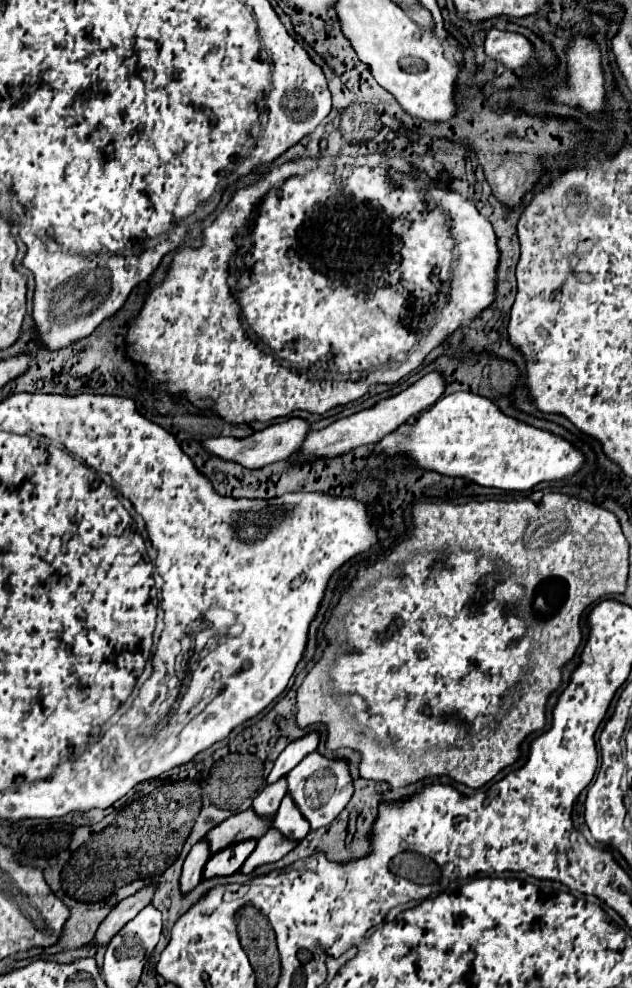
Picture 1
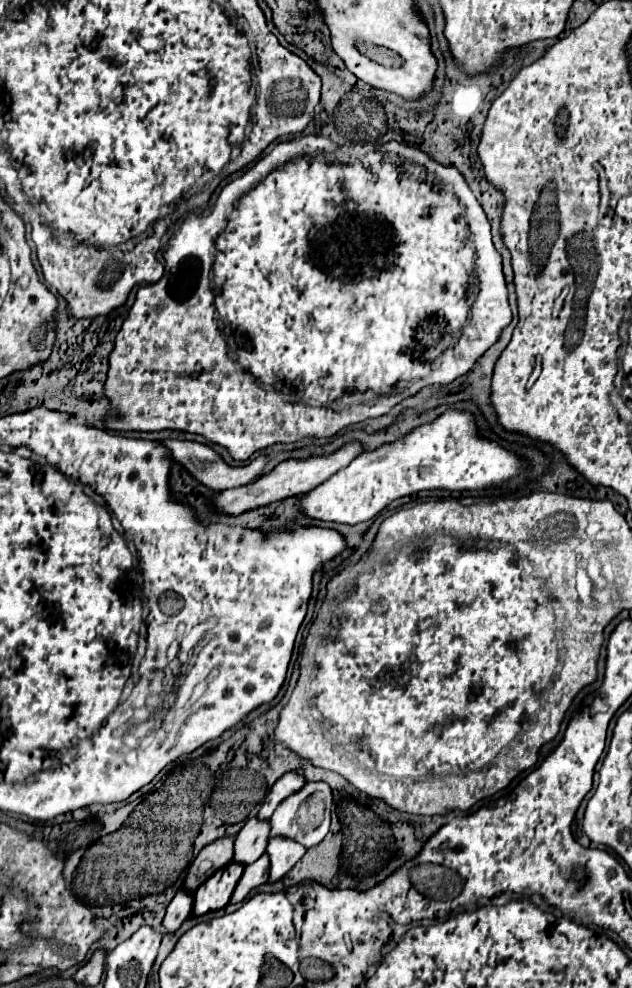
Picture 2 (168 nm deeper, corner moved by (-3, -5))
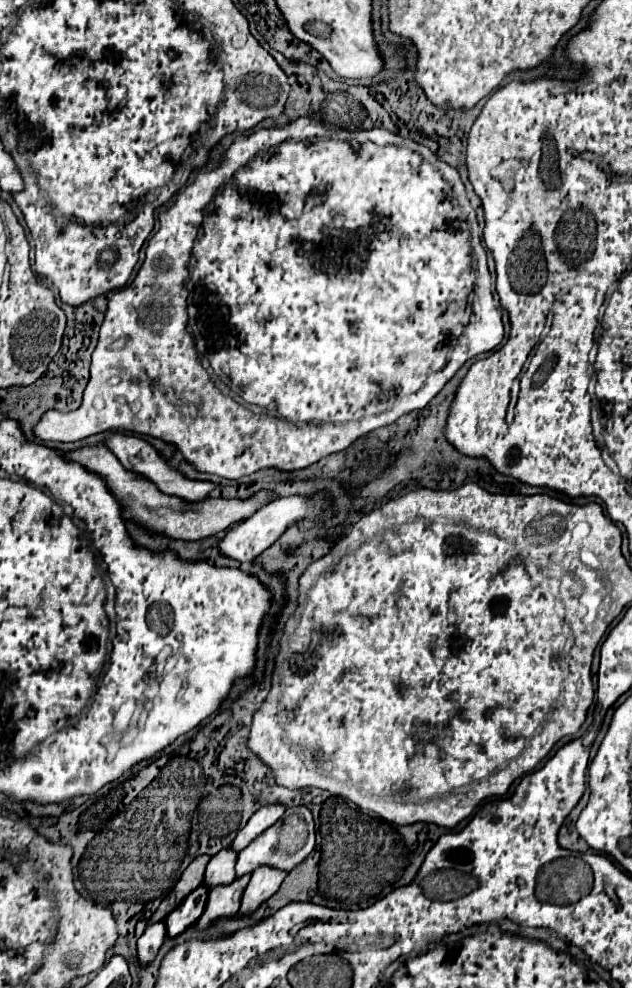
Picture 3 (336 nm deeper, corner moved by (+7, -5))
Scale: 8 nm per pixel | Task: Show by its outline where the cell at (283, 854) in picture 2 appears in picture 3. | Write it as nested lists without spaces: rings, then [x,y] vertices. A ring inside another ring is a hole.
[[[260,866],[242,896],[242,904],[240,904],[240,916],[250,916],[252,912],[256,912],[260,908],[262,902],[266,902],[270,896],[274,896],[274,892],[280,888],[282,880],[286,878],[286,872],[282,870],[274,870],[268,866]]]

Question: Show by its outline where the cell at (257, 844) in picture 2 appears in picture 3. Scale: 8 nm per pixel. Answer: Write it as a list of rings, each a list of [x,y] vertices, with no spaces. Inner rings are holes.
[[[230,848],[218,852],[206,866],[204,874],[204,886],[214,888],[214,886],[226,886],[234,880],[234,864],[236,864],[238,854],[232,852]]]

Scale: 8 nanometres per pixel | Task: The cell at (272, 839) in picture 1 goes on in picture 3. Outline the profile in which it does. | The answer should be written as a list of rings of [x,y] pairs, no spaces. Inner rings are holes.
[[[242,876],[228,886],[212,888],[208,892],[208,902],[206,902],[204,914],[196,922],[196,930],[206,930],[212,926],[212,922],[216,922],[220,918],[234,918],[240,908],[240,898],[242,898],[242,892],[244,892],[248,880],[250,880],[250,876]]]

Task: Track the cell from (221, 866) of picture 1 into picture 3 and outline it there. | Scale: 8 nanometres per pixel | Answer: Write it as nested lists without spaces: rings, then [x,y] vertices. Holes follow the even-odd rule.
[[[198,886],[194,892],[190,892],[190,896],[186,896],[186,900],[166,916],[166,920],[164,920],[166,936],[176,938],[186,928],[190,928],[202,916],[206,898],[208,898],[208,888],[204,888],[204,886]]]

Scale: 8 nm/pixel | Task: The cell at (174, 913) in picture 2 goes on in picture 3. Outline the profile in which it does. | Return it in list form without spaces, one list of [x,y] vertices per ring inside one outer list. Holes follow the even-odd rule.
[[[156,922],[156,924],[148,926],[146,932],[138,938],[138,966],[140,968],[144,964],[150,964],[156,958],[158,950],[164,944],[164,938],[166,938],[164,922]]]

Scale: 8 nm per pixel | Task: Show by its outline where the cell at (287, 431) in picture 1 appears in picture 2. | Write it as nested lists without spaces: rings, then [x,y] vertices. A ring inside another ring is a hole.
[[[162,440],[164,446],[170,448],[172,458],[176,462],[180,462],[194,478],[198,478],[204,486],[212,488],[212,490],[228,490],[228,488],[236,488],[242,484],[250,484],[252,480],[256,480],[262,470],[268,464],[268,456],[262,454],[256,460],[244,464],[244,466],[230,466],[224,462],[224,458],[220,454],[216,454],[208,444],[200,444],[200,442],[188,442],[188,440]]]

